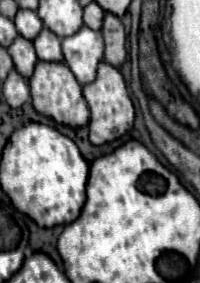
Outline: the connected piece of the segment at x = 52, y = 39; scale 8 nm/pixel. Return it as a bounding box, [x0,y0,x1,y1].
[32,27,64,61]

